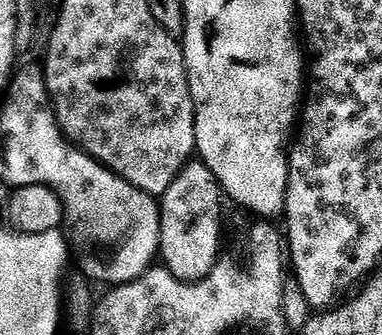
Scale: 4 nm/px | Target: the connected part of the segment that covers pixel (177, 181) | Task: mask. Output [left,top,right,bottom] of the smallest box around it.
[150,156,221,280]

